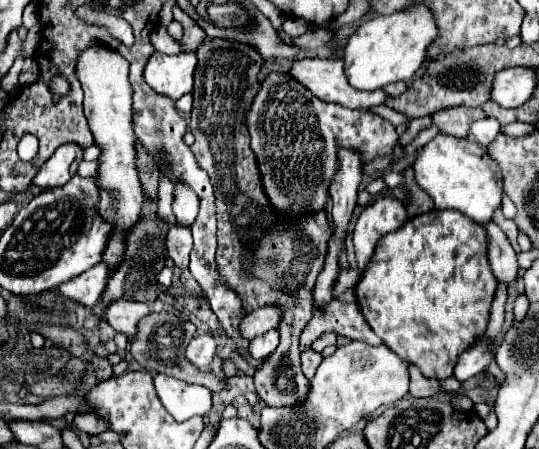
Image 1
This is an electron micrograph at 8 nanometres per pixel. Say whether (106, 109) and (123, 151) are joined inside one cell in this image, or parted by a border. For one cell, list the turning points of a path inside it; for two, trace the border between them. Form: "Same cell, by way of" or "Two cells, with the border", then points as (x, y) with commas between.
Same cell, by way of (117, 130)

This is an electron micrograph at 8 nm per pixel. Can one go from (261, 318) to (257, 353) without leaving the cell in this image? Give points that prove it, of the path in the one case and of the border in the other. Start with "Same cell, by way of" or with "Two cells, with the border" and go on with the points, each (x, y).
Two cells, with the border (251, 342), (252, 339), (255, 339), (260, 335), (264, 335), (264, 333), (267, 333), (272, 329), (278, 330)

